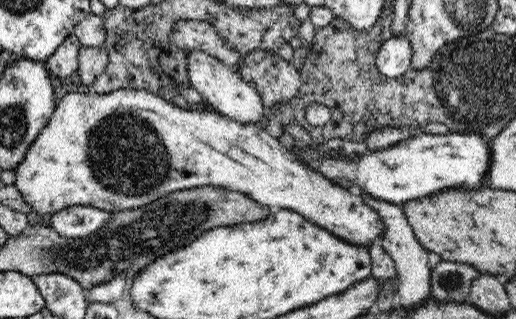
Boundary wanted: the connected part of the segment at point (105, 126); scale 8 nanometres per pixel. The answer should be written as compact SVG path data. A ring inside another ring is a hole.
M119 89L112 90L107 94L101 94L90 91L88 93L79 92L63 92L62 99L54 108L53 114L49 119L47 126L39 133L39 136L33 141L29 147L28 153L17 168L16 183L17 188L21 191L24 199L32 206L33 211L43 214L57 213L57 210L63 210L67 206L95 206L100 210L107 210L114 215L120 214L122 211L129 211L148 206L155 203L161 198L167 197L168 194L175 193L180 190L197 188L203 185L221 185L229 189L241 191L264 206L278 207L301 214L305 219L318 225L320 228L327 230L337 239L349 243L359 248L369 249L373 244L379 243L379 239L383 239L386 234L384 219L371 207L365 203L361 194L356 191L347 190L330 180L327 180L320 172L311 170L304 162L301 162L291 150L283 146L278 138L275 138L255 124L243 124L232 118L223 116L215 111L198 111L187 109L186 111L177 107L174 102L170 102L161 98L155 93L145 89Z

